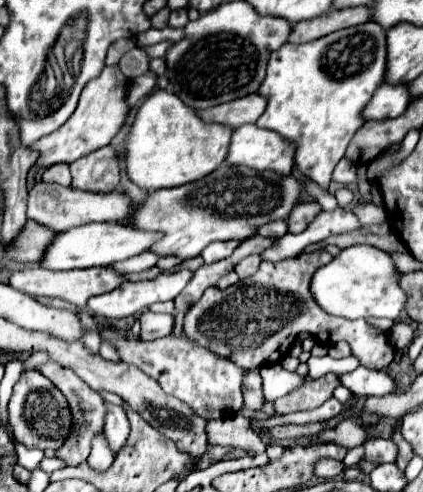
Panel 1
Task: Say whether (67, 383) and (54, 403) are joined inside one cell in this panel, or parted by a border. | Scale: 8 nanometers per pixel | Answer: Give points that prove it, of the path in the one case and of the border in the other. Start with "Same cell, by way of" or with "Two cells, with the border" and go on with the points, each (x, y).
Two cells, with the border (37, 369), (58, 387), (69, 403), (71, 413), (70, 432), (67, 441), (55, 450)

